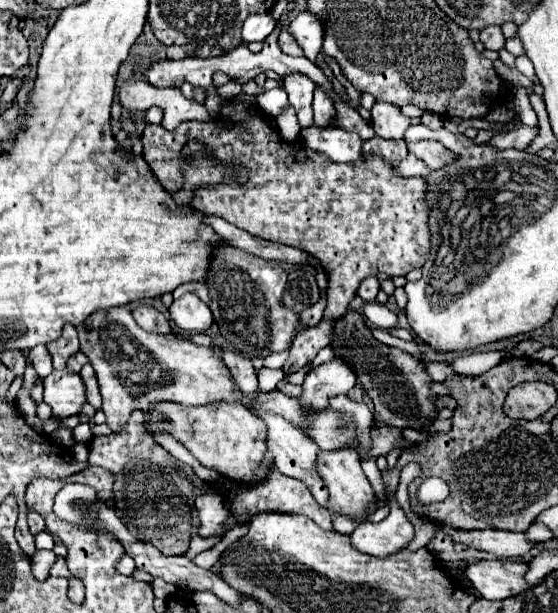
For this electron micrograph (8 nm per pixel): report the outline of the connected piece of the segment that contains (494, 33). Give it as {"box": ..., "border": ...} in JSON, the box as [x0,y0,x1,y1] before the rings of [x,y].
{"box":[480,25,504,51],"border":[[[490,25],[484,31],[480,31],[480,41],[484,43],[486,49],[500,51],[504,47],[504,35],[502,35],[502,31],[500,31],[498,25]]]}

